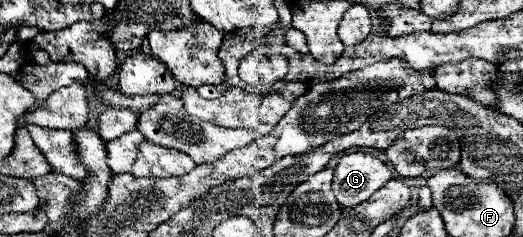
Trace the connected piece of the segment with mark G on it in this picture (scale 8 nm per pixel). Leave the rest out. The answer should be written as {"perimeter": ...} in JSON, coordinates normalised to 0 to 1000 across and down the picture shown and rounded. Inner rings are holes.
{"perimeter":[[[671,641],[660,650],[637,743],[637,819],[648,869],[683,869],[709,835],[728,785],[748,759],[748,717],[717,650]]]}

